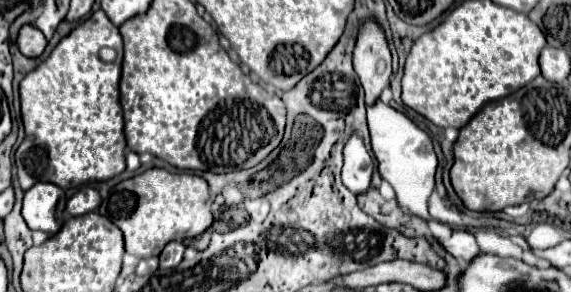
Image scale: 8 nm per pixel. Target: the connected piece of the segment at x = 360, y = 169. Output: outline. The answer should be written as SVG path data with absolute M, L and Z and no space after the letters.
M353 134L349 142L345 144L345 164L341 172L343 184L353 192L353 194L363 194L367 192L371 184L371 174L373 174L373 160L361 140L359 134Z

